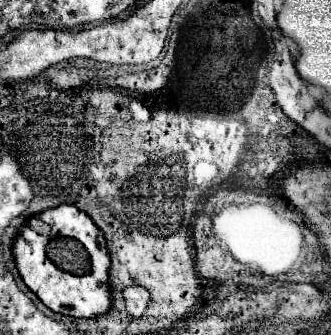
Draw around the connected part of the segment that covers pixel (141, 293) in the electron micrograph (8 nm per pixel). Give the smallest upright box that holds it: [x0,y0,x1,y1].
[123,285,149,317]

